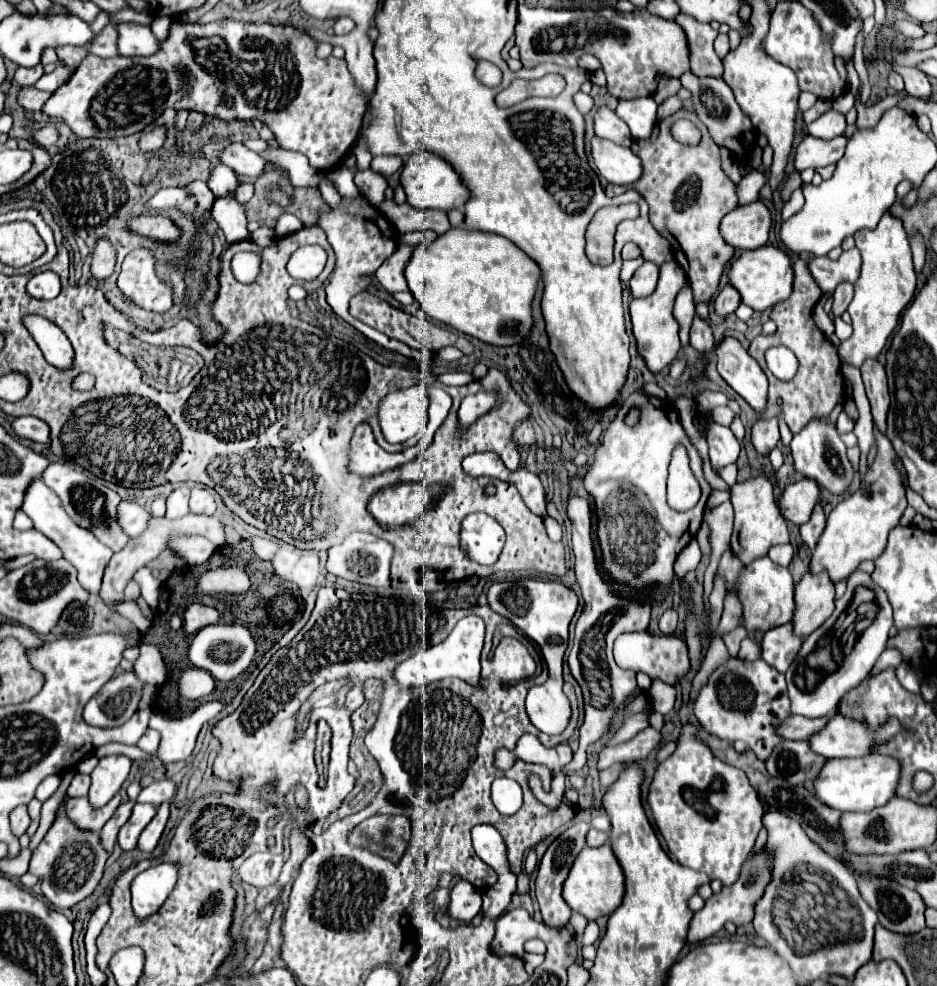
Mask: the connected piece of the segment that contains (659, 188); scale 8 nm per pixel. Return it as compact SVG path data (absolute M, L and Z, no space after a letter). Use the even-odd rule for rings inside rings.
M677 111L665 119L657 119L653 135L645 141L633 141L633 153L643 161L643 177L629 185L643 195L649 203L649 221L661 237L665 237L675 253L675 259L685 269L689 285L695 295L695 303L707 303L717 291L719 279L727 261L733 257L733 247L727 245L719 233L719 221L727 211L737 207L735 185L725 177L719 165L719 147L711 141L707 127L693 111ZM677 119L691 119L703 133L697 147L687 147L671 137L671 125ZM641 183L641 187L639 187Z

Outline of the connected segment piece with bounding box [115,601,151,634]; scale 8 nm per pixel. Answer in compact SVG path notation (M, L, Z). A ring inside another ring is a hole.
M121 601L121 603L115 605L115 611L134 624L142 634L145 634L145 631L149 629L149 625L151 625L151 623L143 617L143 613L135 601Z

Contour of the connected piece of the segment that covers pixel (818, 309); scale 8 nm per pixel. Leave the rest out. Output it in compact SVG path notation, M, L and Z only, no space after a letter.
M821 295L821 299L817 301L817 305L815 305L815 309L813 309L813 319L815 319L817 327L829 337L829 335L833 333L833 321L831 321L831 317L825 313L825 309L823 309L825 301L827 301L827 295Z

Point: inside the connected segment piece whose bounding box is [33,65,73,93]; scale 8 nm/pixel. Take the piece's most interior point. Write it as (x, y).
(52, 81)

